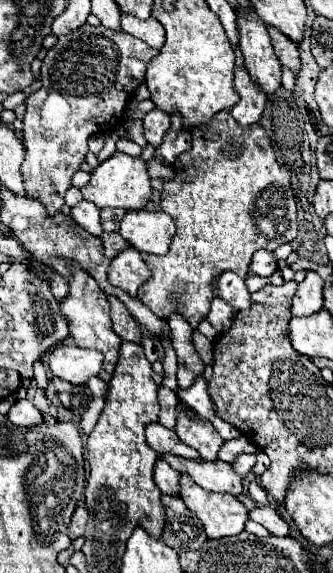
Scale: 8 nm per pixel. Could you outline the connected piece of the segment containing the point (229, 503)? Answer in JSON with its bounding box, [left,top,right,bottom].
[179,474,247,538]

